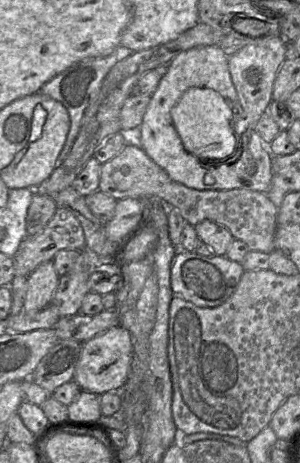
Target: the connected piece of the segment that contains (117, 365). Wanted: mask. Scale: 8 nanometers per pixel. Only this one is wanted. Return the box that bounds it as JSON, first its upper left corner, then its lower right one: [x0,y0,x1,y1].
[73,326,133,395]

